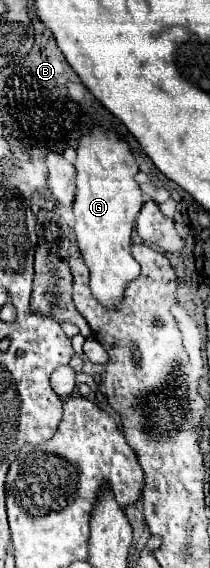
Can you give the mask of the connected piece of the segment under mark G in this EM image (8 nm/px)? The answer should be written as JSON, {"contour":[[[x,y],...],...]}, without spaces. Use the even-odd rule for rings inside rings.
{"contour":[[[92,126],[80,136],[76,148],[76,196],[74,196],[74,234],[82,250],[84,262],[90,270],[90,288],[100,304],[116,306],[128,282],[136,280],[140,266],[130,254],[130,234],[134,220],[144,206],[144,194],[134,180],[138,164],[132,156],[128,142],[124,142],[114,130]]]}

